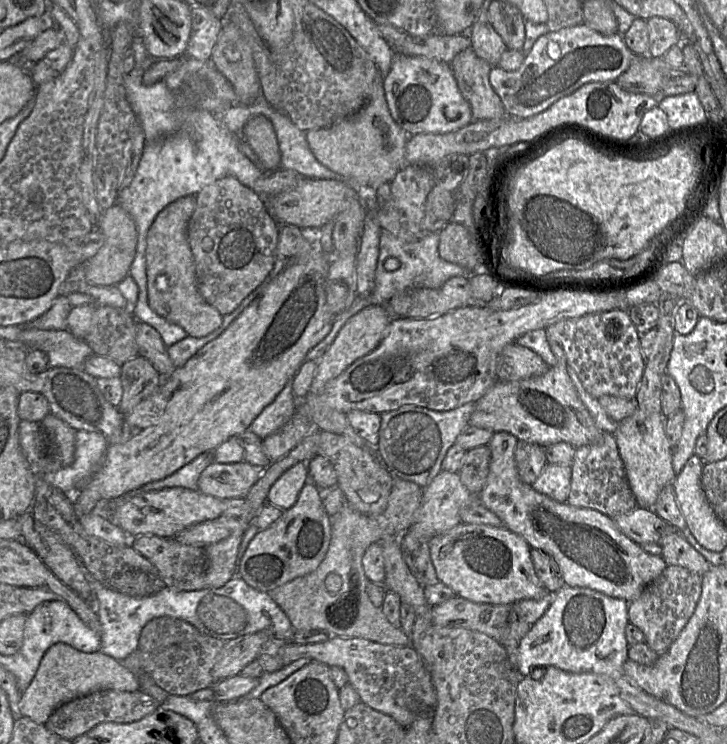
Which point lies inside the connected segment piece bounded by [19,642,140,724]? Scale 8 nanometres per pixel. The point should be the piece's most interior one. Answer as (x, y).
(64, 674)

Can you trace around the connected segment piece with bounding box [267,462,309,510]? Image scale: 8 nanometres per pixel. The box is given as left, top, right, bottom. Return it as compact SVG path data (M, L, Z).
M298 462L275 481L267 495L269 503L282 510L287 510L296 502L301 489L309 481L306 463Z

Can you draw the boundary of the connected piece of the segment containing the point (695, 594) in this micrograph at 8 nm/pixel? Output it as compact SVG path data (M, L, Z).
M666 566L640 596L628 604L628 621L644 634L644 642L657 654L664 654L693 615L702 591L700 575L680 566Z

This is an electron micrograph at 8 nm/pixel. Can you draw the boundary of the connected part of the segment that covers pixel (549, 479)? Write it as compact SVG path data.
M547 464L532 487L535 491L564 503L570 492L571 471L571 465Z

